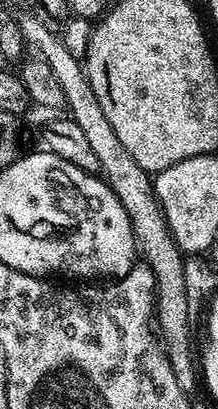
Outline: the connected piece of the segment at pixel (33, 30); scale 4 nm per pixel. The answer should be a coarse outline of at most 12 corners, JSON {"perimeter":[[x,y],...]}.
{"perimeter":[[41,20],[20,21],[127,213],[155,274],[158,339],[184,392],[199,374],[185,256],[150,173],[116,137],[82,63]]}

